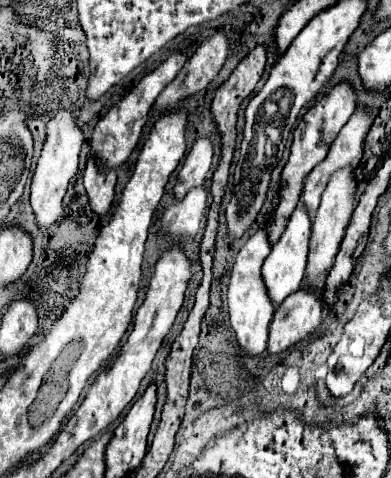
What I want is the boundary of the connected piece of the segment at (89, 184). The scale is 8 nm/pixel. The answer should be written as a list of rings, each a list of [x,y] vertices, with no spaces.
[[[88,156],[88,164],[84,170],[84,188],[90,198],[90,208],[104,216],[108,214],[112,202],[114,202],[114,190],[116,190],[116,172],[100,172],[96,168],[96,162],[92,156]]]

